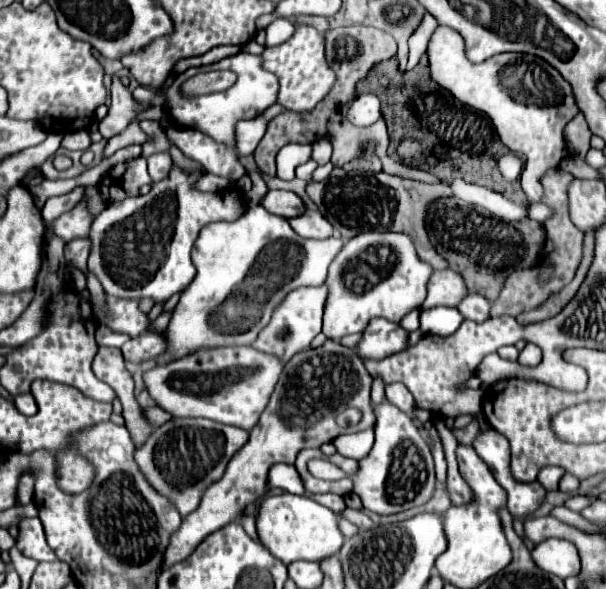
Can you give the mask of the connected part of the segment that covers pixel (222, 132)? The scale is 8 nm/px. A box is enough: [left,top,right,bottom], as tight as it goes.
[165,53,279,149]

